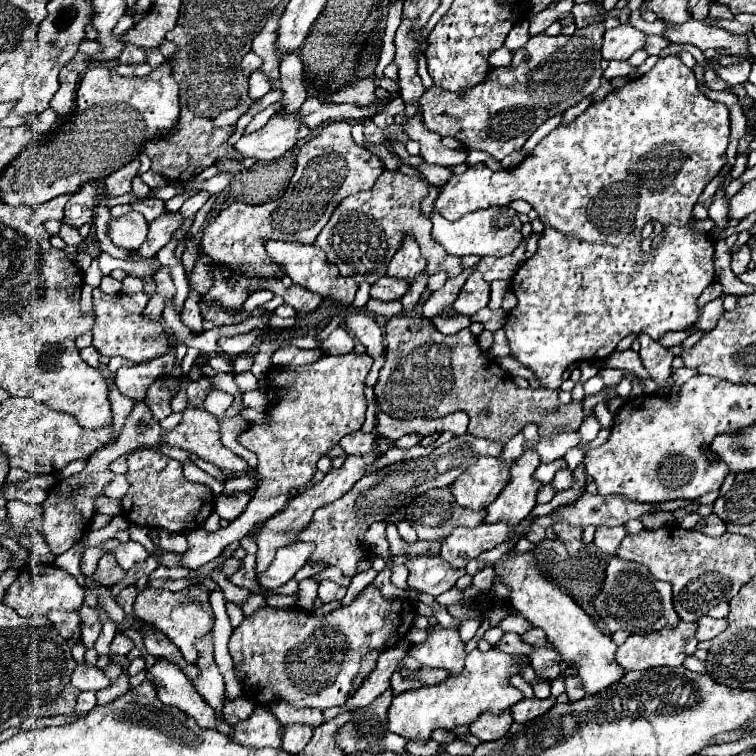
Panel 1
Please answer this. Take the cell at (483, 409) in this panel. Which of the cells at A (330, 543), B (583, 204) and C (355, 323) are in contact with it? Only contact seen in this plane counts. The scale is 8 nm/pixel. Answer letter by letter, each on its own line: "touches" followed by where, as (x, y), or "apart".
A: touches (485, 437)
B: touches (549, 388)
C: touches (384, 341)

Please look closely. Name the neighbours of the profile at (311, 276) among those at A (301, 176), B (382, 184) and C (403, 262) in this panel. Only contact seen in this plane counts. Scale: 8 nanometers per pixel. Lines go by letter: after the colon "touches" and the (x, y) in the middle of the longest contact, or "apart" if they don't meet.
A: touches (282, 240)
B: touches (334, 264)
C: apart

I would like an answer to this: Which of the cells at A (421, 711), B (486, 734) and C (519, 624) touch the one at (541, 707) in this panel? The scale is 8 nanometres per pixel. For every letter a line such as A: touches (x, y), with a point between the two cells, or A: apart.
A: touches (515, 703)
B: touches (511, 715)
C: apart

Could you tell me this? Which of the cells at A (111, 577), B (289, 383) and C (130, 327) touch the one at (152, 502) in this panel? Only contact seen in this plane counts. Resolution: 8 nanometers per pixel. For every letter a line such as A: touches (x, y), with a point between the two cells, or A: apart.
A: apart
B: touches (194, 528)
C: apart

